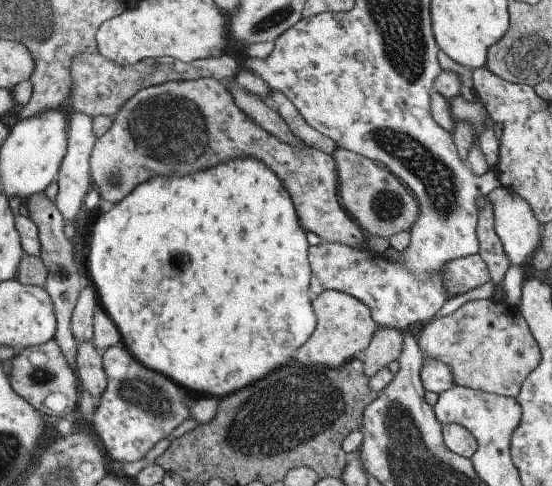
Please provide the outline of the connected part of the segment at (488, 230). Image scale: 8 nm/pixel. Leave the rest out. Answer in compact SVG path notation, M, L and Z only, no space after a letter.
M486 199L485 205L477 215L475 236L479 243L479 248L476 254L482 258L482 261L485 261L489 271L489 279L495 285L495 294L492 299L504 302L503 296L499 291L499 281L506 269L508 269L509 257L502 249L502 244L494 231L491 207Z

